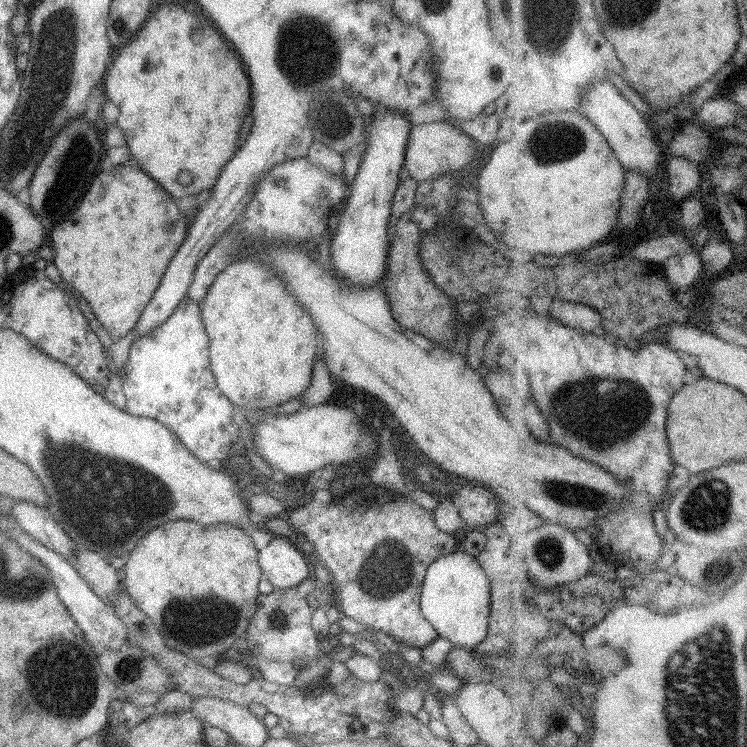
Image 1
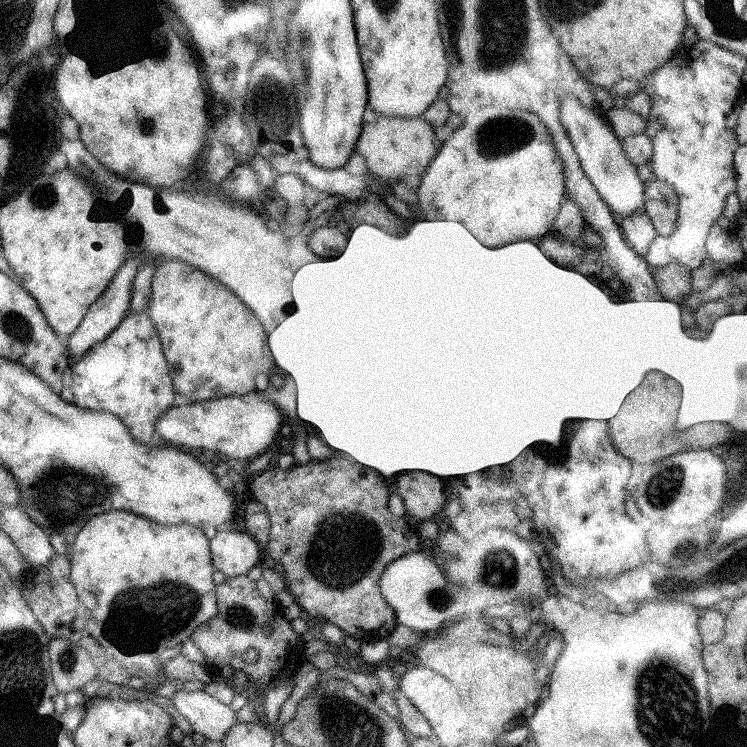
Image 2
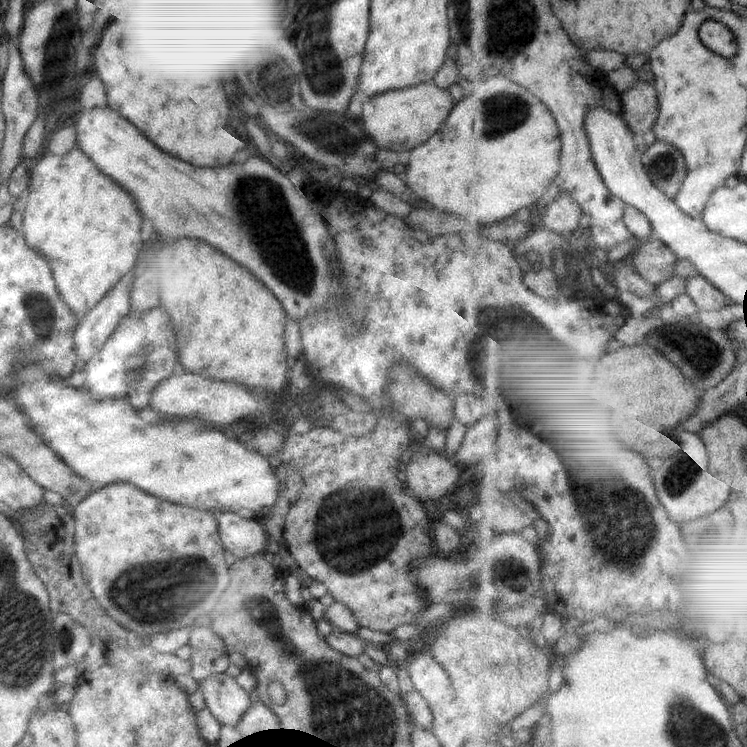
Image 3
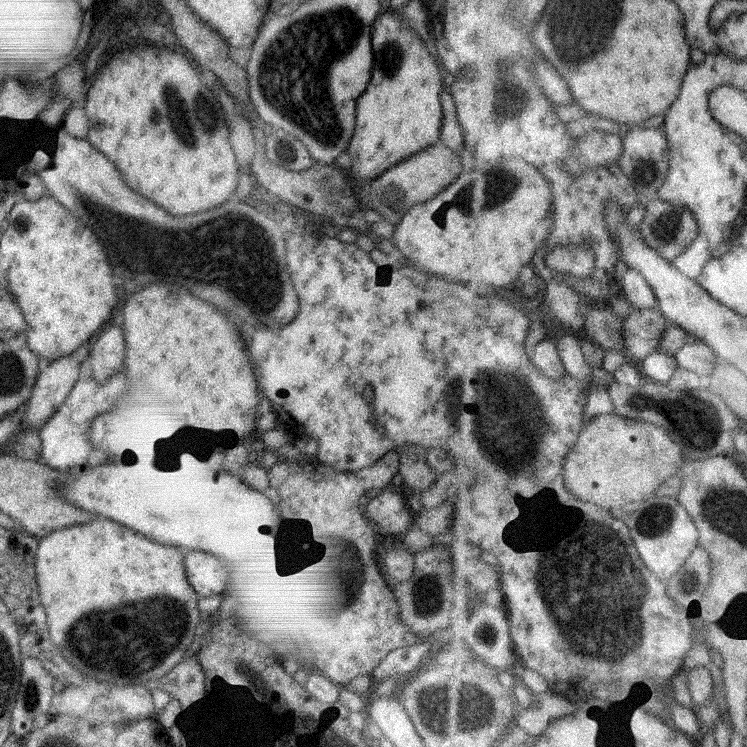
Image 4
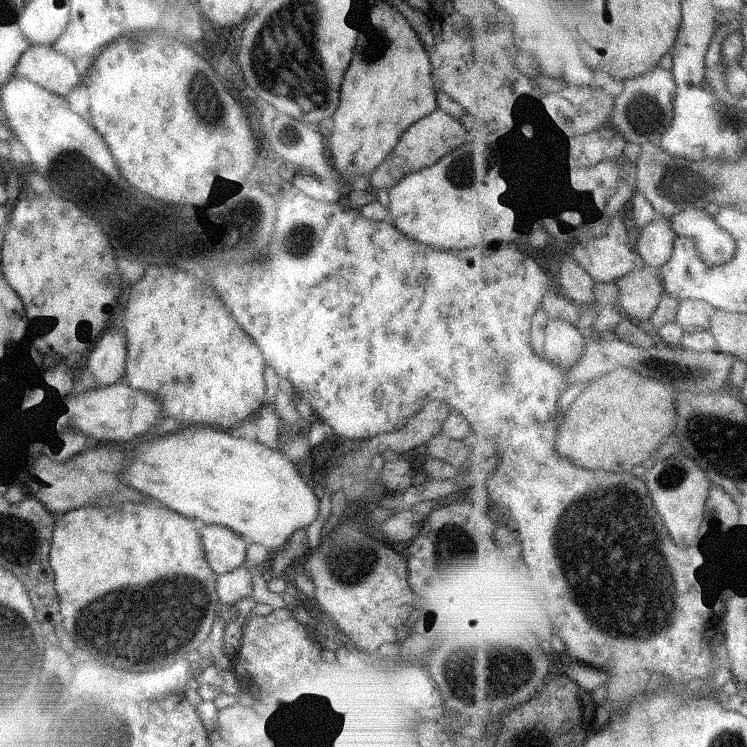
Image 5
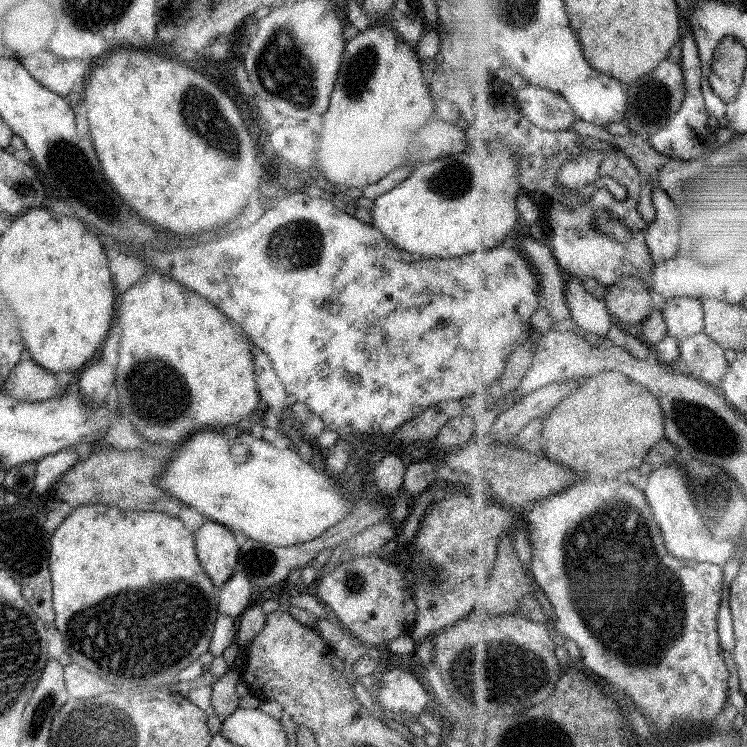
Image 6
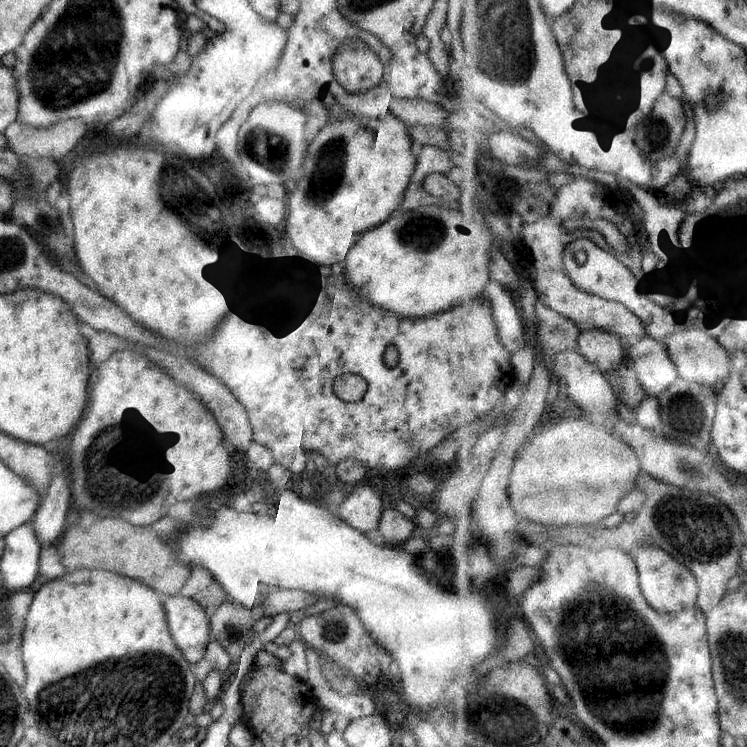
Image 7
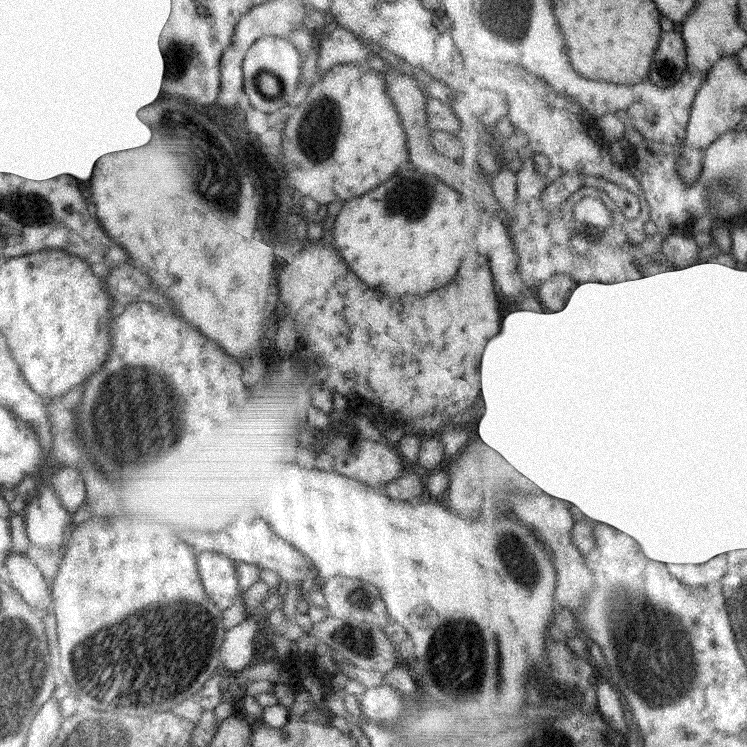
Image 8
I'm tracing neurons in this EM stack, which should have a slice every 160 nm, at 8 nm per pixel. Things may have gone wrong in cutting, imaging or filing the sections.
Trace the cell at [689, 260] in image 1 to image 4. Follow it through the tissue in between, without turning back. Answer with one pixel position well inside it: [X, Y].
[710, 174]

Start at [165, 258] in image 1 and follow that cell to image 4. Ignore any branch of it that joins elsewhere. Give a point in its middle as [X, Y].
[54, 270]

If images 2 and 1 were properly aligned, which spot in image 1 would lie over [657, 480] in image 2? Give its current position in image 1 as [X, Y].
[703, 496]

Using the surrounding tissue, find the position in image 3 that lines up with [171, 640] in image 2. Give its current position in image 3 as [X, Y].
[181, 611]

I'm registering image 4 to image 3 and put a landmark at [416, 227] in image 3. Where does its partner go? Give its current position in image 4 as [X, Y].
[417, 286]

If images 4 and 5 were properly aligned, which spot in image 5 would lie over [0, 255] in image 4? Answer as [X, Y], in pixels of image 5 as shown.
[6, 238]

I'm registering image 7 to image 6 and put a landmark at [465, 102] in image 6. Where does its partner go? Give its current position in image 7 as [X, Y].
[454, 144]

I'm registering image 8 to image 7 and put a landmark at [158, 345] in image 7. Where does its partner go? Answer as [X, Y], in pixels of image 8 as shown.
[188, 285]

